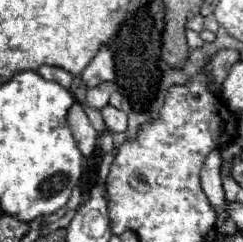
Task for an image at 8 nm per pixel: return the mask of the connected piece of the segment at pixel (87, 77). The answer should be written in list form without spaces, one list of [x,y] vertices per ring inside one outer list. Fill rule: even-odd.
[[[107,46],[99,50],[99,54],[89,62],[85,72],[81,74],[83,82],[87,88],[95,88],[103,82],[113,82],[115,80],[115,64],[113,64],[113,54],[109,52]]]

